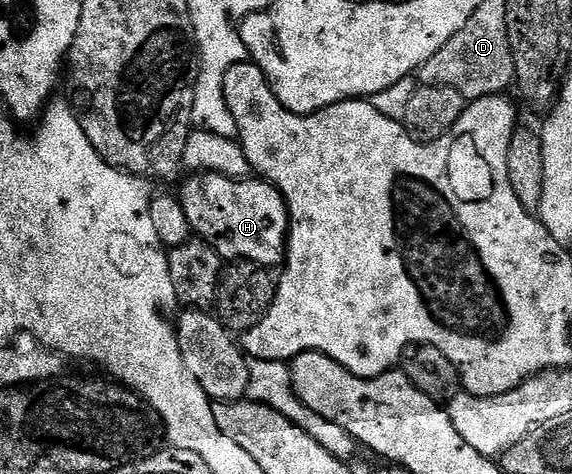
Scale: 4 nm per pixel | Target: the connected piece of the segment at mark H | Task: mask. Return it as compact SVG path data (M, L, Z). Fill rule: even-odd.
M200 171L194 172L189 175L185 181L185 186L182 187L181 193L179 192L179 200L183 211L187 215L187 223L190 230L200 240L206 241L218 255L221 256L226 262L232 263L234 261L250 261L256 265L264 265L266 267L274 267L273 265L280 266L285 260L285 247L289 244L289 208L285 202L285 196L277 190L277 186L271 184L270 181L264 179L238 179L235 177L224 177L221 173L202 173Z

